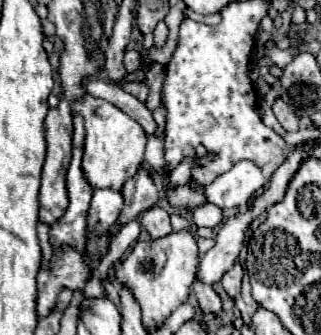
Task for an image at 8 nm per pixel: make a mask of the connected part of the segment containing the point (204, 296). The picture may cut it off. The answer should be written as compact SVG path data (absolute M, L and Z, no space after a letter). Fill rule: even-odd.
M195 281L193 283L193 291L199 299L199 307L203 313L219 313L221 311L221 305L211 305L213 301L217 301L217 295L213 297L213 289L209 285L203 285L203 281Z

